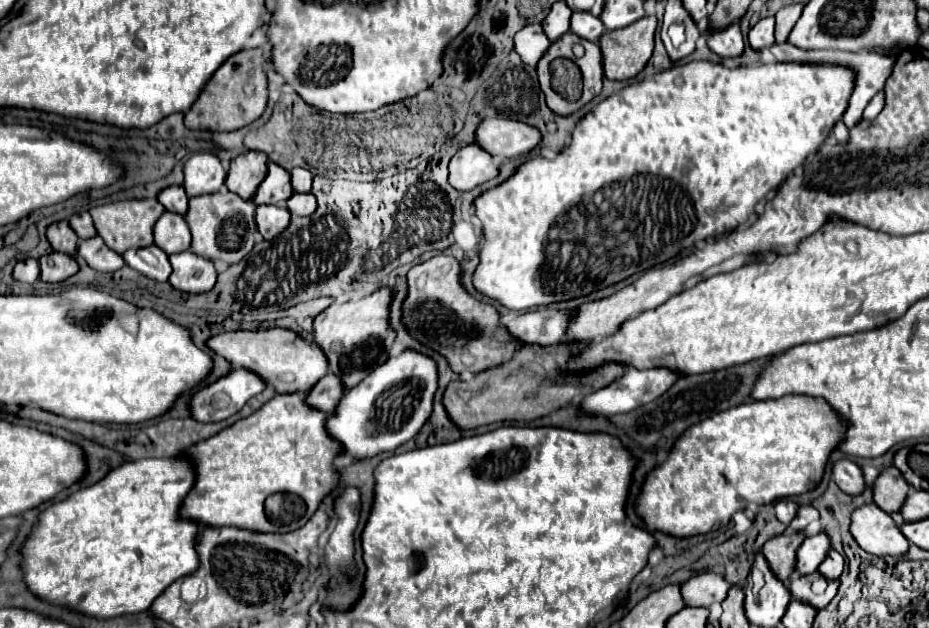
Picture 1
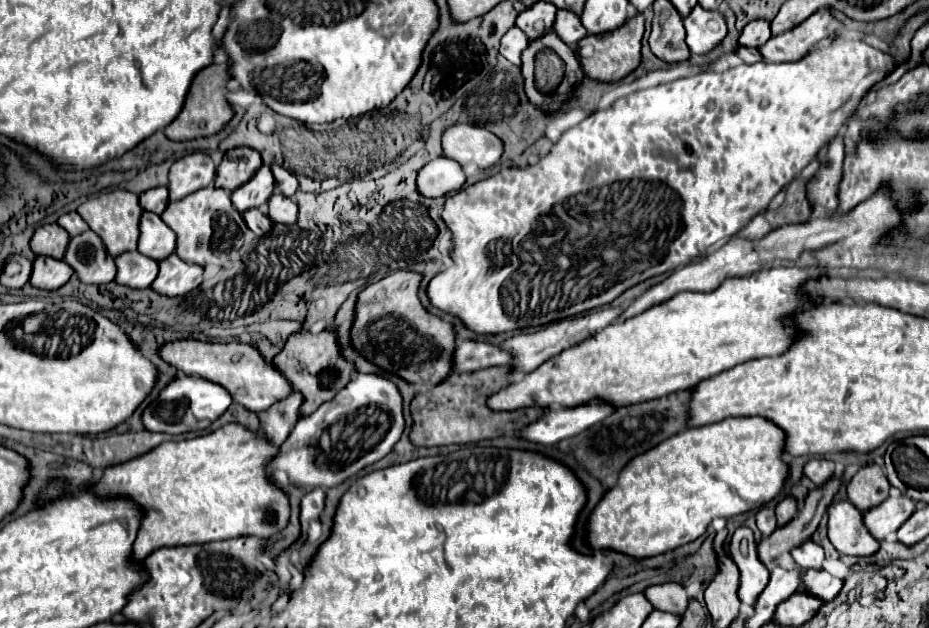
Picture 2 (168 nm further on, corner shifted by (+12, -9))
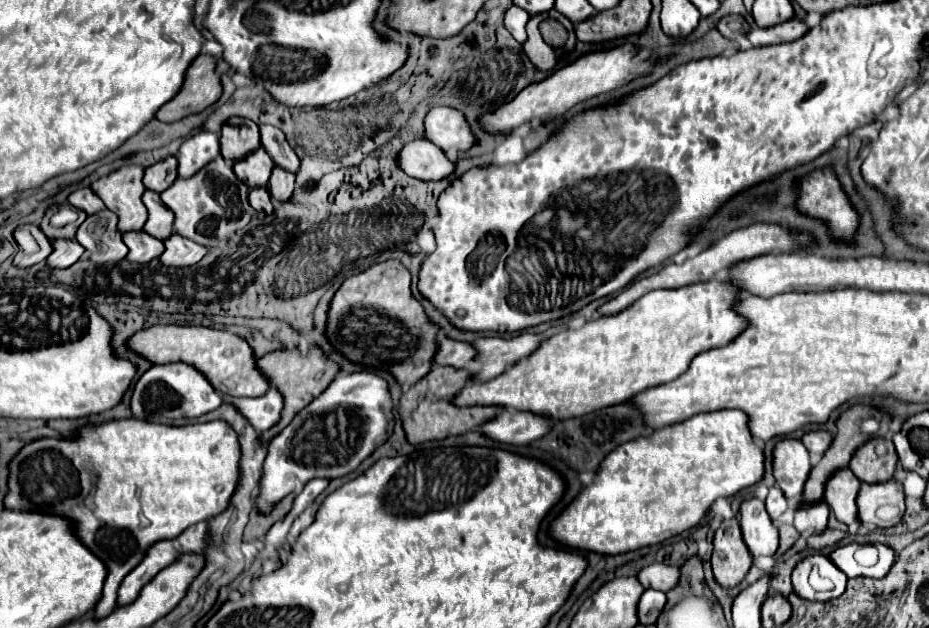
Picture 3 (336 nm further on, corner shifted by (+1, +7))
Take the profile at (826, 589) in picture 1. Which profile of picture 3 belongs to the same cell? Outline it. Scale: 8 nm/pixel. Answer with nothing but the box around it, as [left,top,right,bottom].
[829,544,895,578]

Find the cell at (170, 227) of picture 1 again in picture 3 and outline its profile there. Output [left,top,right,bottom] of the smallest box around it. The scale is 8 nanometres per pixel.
[143,190,173,240]

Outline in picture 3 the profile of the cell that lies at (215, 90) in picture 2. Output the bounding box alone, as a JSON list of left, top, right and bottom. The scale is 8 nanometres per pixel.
[157,54,221,122]

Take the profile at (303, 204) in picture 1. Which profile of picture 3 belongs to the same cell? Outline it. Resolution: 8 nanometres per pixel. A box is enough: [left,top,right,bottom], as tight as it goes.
[269,168,295,202]

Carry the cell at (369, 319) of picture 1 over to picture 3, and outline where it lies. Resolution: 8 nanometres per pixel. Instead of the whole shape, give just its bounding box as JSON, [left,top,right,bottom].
[257,346,339,444]

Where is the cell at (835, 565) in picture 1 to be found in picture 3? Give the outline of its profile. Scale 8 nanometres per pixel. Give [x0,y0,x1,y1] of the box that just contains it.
[793,502,829,534]

